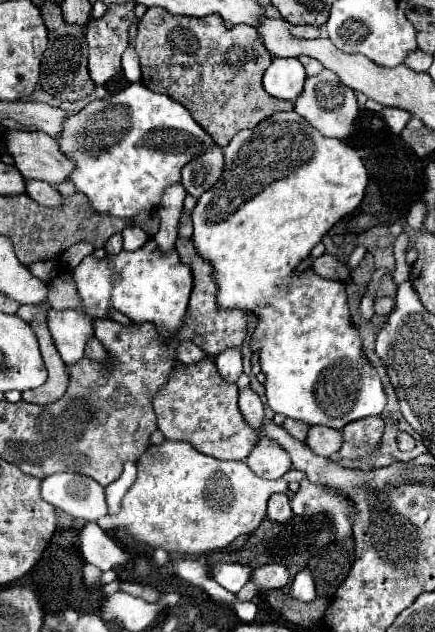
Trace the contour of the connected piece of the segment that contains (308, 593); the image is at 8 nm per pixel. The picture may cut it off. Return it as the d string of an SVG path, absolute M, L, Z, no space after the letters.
M309 568L301 570L293 584L291 584L291 596L301 602L311 602L315 598L315 586L313 586L313 574Z

